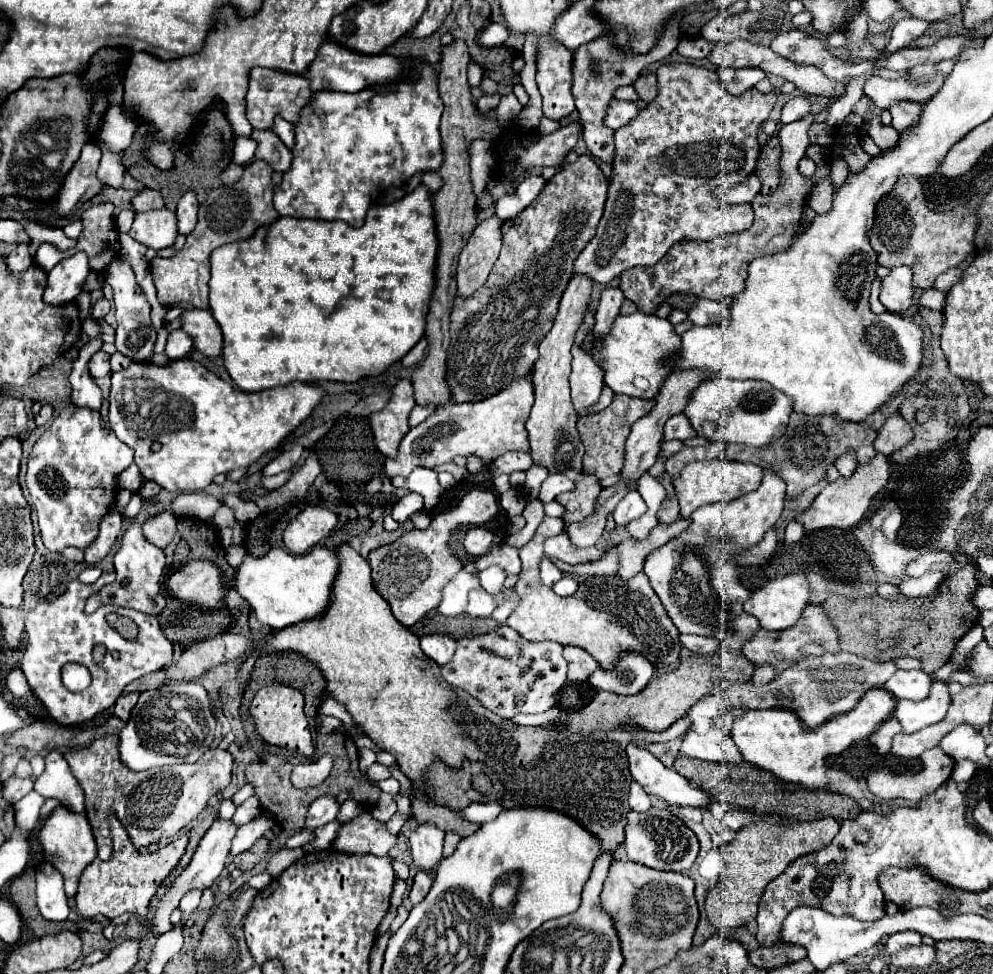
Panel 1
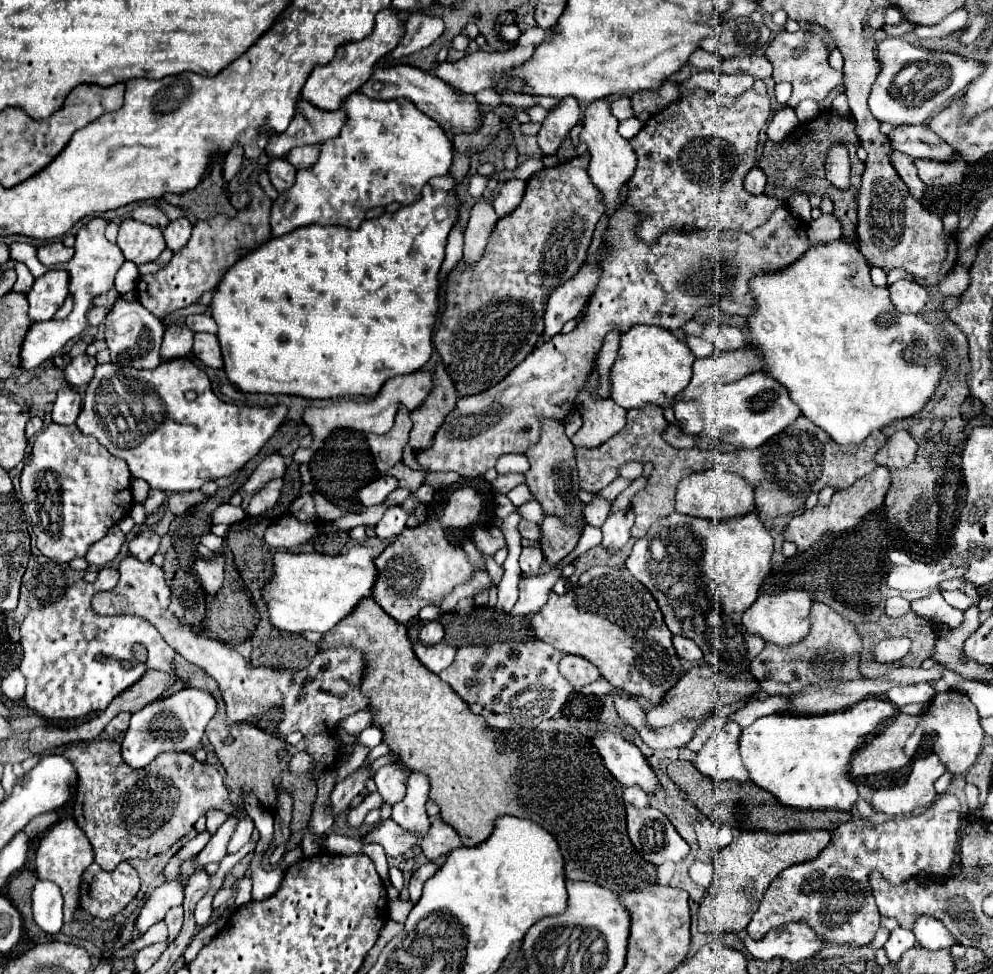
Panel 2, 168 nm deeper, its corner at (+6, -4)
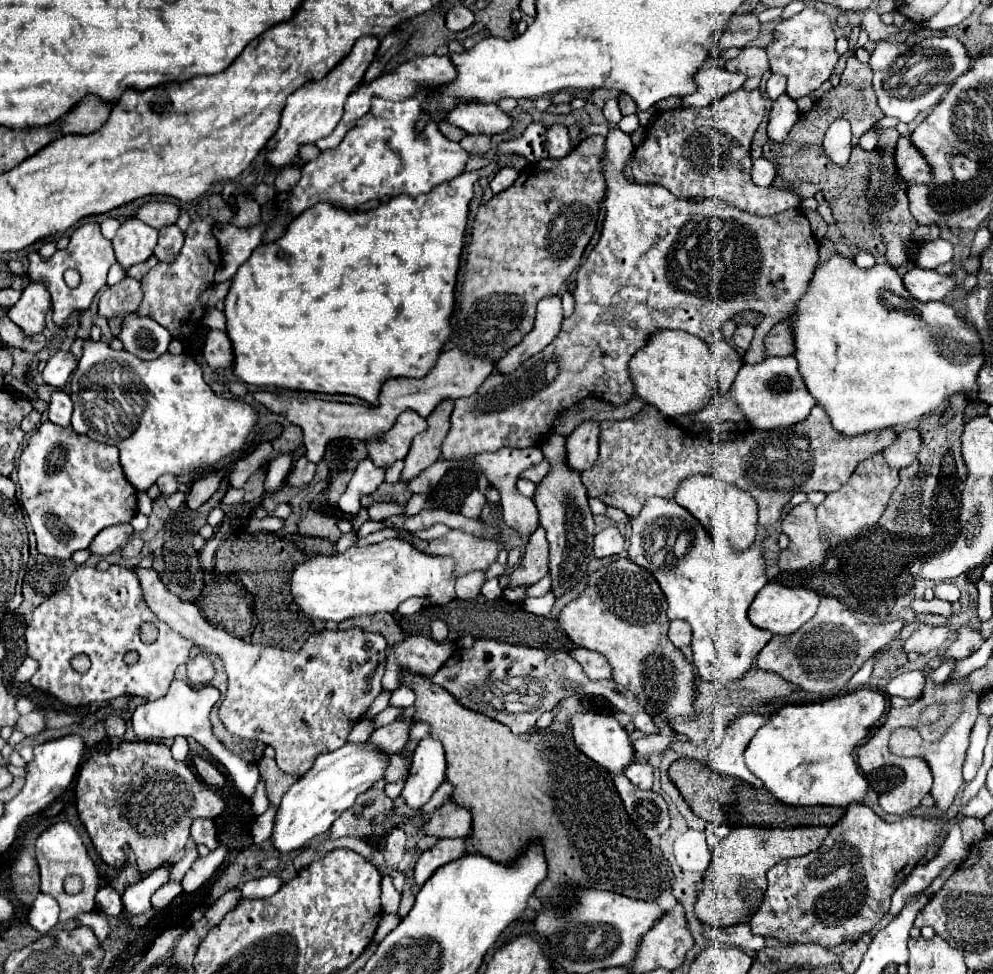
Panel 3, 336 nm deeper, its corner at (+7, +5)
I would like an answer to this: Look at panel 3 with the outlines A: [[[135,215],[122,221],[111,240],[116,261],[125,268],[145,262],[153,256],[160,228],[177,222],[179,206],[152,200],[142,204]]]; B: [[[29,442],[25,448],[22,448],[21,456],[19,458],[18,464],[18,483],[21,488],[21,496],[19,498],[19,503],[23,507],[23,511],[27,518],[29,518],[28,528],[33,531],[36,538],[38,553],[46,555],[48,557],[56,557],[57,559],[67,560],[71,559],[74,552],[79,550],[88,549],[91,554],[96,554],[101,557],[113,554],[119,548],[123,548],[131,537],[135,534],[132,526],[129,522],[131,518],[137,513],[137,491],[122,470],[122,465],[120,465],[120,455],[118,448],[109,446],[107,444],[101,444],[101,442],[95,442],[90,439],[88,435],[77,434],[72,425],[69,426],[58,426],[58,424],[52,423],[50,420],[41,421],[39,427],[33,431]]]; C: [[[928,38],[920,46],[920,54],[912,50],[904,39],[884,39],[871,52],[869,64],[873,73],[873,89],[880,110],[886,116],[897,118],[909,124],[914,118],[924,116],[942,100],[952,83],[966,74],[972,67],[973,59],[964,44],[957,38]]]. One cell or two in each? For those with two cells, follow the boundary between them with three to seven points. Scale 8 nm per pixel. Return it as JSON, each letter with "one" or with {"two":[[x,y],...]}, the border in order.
{"A":{"two":[[134,217],[155,227],[158,231]]},"B":{"two":[[128,523],[114,524],[101,530],[89,543],[88,548]]},"C":"one"}

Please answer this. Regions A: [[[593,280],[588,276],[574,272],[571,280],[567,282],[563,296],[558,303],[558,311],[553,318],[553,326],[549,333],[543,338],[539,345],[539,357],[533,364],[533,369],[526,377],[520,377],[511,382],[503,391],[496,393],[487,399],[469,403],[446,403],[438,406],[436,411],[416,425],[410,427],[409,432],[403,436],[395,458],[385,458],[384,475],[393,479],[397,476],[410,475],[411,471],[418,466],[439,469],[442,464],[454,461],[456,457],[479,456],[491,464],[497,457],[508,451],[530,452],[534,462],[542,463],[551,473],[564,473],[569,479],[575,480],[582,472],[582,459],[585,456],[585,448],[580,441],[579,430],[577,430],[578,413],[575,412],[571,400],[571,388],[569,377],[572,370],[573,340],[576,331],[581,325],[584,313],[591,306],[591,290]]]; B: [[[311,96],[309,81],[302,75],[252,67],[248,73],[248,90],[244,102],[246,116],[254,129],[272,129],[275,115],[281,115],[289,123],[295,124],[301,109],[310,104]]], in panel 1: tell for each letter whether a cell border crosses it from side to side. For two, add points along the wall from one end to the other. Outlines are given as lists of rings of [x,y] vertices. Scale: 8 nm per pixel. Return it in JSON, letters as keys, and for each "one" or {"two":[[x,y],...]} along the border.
{"A":{"two":[[530,373],[533,403],[525,423],[530,451]]},"B":"one"}

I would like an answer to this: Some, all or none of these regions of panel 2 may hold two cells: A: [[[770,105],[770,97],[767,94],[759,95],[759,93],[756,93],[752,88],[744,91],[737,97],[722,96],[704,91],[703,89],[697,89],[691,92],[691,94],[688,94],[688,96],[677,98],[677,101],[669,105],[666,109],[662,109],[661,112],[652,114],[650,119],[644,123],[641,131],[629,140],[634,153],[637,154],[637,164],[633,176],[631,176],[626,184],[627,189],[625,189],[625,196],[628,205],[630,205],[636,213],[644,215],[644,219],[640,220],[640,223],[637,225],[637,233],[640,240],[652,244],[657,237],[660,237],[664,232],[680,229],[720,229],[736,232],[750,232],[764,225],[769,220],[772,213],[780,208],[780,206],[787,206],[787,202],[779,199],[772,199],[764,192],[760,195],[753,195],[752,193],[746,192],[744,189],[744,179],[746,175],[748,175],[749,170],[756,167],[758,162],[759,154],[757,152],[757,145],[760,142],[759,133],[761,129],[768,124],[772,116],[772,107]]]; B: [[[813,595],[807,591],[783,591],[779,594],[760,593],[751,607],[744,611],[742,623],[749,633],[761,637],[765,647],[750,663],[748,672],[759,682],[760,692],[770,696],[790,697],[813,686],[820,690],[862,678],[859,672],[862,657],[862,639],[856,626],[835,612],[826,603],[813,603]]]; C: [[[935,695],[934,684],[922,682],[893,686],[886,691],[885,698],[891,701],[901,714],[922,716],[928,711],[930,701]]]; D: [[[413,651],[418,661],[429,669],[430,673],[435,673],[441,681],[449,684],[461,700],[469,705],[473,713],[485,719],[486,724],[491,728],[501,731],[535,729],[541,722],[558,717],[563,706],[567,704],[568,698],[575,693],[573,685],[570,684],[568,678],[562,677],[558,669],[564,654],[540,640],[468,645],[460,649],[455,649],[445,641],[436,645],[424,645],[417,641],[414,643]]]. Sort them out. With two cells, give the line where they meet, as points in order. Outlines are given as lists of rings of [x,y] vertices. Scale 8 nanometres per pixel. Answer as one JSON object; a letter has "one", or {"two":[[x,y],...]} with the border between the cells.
{"A":"one","B":{"two":[[814,604],[809,612],[810,629],[801,640],[789,646],[766,643]]},"C":{"two":[[929,703],[911,702],[898,708]]},"D":{"two":[[457,649],[452,661],[437,674]]}}

